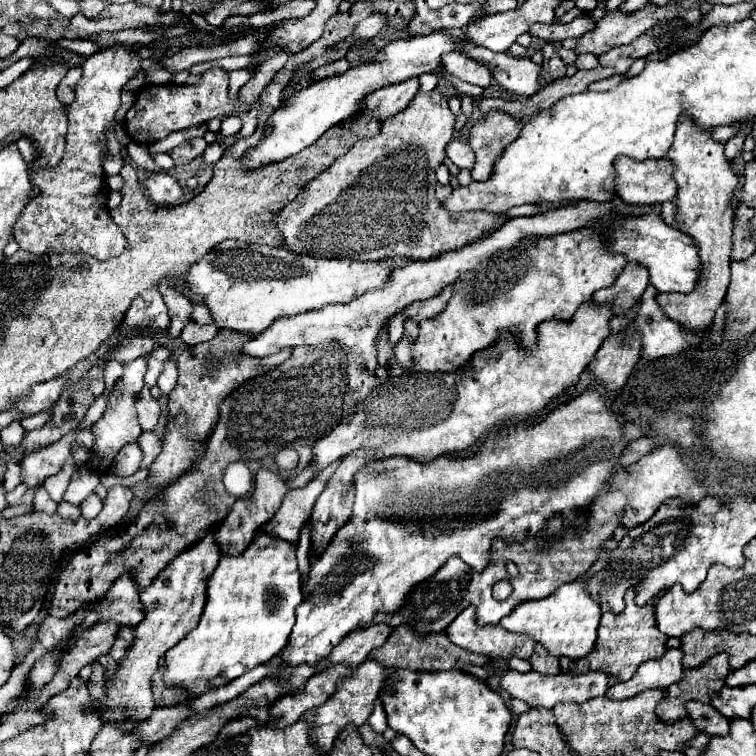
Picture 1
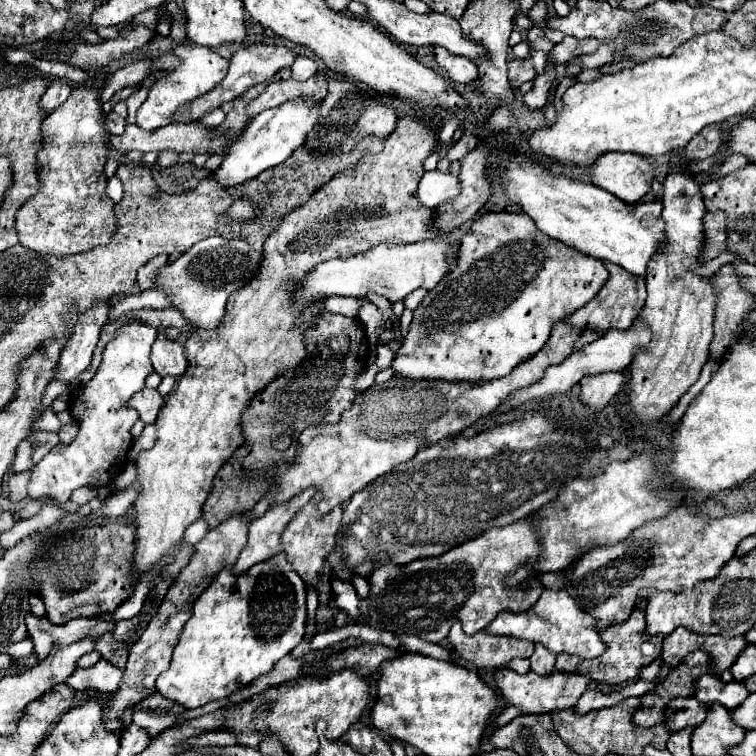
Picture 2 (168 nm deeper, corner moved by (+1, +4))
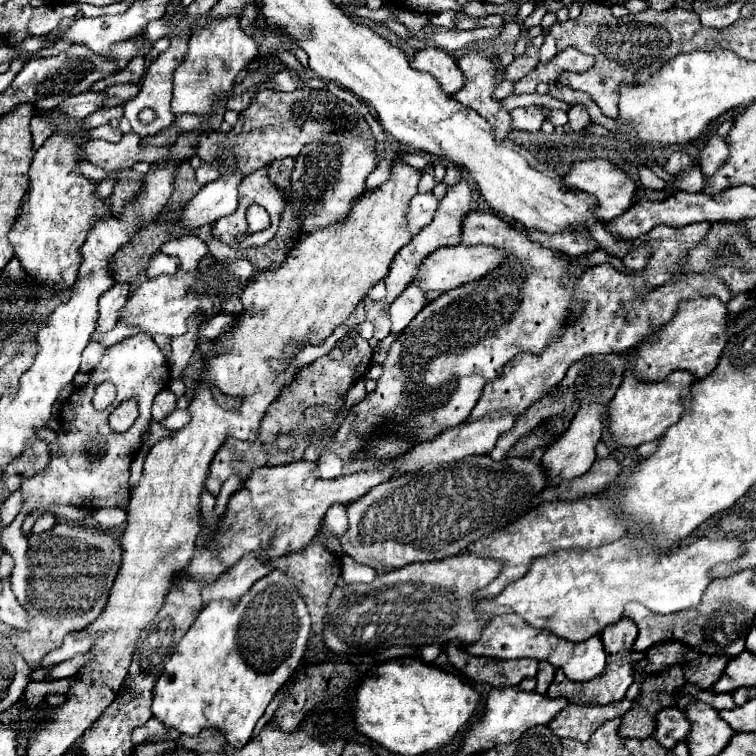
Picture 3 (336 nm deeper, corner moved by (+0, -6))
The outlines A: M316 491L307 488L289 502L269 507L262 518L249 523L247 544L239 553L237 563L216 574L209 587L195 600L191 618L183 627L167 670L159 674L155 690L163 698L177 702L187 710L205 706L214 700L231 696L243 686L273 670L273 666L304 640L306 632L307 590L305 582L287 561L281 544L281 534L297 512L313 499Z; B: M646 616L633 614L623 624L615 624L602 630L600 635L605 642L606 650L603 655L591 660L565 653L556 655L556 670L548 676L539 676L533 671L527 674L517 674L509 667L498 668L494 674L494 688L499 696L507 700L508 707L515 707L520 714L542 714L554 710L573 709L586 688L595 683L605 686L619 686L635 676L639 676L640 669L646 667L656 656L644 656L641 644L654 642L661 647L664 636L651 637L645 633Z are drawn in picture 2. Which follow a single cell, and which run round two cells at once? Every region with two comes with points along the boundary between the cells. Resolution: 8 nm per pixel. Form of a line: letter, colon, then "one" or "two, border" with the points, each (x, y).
A: two, border (282, 552), (256, 563), (239, 574), (229, 569)
B: two, border (556, 668), (558, 671), (566, 673), (581, 672), (592, 683)

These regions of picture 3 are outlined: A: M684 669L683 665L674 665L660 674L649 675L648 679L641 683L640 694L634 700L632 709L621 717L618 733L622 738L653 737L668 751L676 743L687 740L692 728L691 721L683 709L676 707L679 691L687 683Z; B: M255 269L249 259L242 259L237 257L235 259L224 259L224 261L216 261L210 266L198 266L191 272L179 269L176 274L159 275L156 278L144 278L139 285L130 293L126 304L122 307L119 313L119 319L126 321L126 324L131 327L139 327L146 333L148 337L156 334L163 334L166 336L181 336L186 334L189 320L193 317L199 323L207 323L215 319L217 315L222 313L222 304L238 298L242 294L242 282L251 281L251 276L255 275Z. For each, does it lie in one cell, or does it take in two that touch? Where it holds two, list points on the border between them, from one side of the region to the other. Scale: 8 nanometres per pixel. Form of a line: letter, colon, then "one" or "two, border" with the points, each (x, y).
A: two, border (675, 707), (664, 707), (655, 716), (653, 736)
B: one

